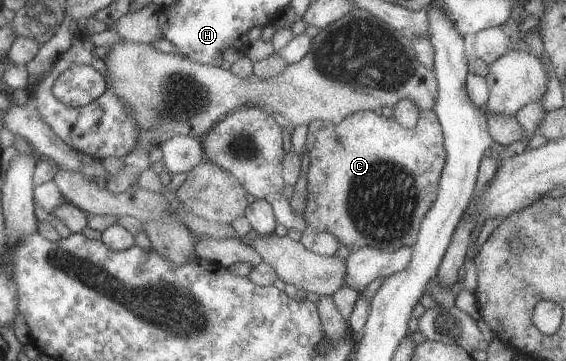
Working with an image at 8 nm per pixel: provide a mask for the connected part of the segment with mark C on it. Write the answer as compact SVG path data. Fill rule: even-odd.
M368 110L357 111L351 113L347 117L343 117L338 123L330 123L329 121L314 120L307 123L307 139L305 146L308 150L309 169L306 174L306 205L302 217L307 223L309 231L323 231L331 233L340 246L345 246L349 251L357 250L359 247L373 247L379 251L395 251L403 245L411 246L415 242L417 231L419 231L419 221L425 217L425 213L429 211L429 207L433 205L435 197L437 197L438 178L445 163L445 151L443 147L443 137L441 135L441 127L437 123L437 117L431 110L418 111L417 123L411 129L401 127L393 117L383 117L379 112Z

